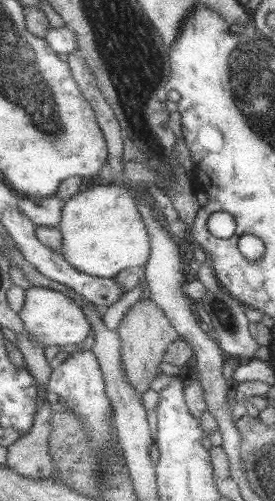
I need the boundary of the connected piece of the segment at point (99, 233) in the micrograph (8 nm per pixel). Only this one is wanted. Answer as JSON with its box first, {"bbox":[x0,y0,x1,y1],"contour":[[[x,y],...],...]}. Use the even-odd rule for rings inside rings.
{"bbox":[60,182,152,278],"contour":[[[111,182],[81,191],[66,201],[60,230],[63,232],[63,256],[85,274],[114,278],[122,270],[147,264],[152,253],[151,235],[138,207],[138,199],[129,187]]]}

